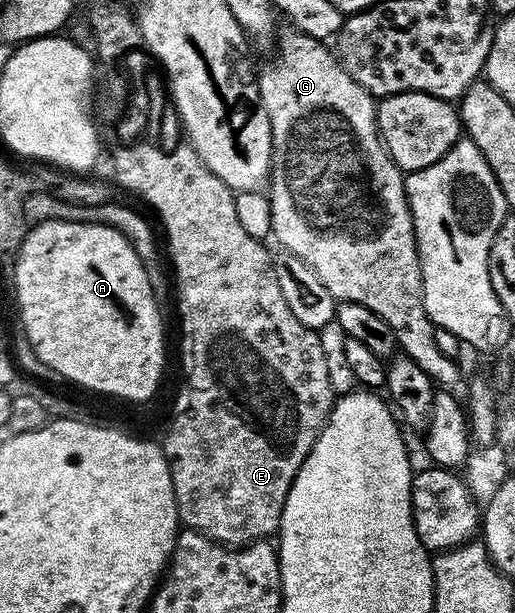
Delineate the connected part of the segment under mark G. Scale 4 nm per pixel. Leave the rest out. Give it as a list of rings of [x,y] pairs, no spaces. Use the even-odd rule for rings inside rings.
[[[288,30],[283,32],[281,36],[279,36],[280,34],[276,36],[276,39],[278,38],[277,56],[274,57],[273,63],[267,64],[265,68],[260,68],[259,71],[261,107],[269,118],[271,141],[273,142],[273,156],[269,162],[269,181],[267,184],[272,238],[277,238],[285,246],[282,248],[288,254],[302,259],[317,274],[319,281],[323,281],[323,285],[327,285],[327,289],[332,293],[334,300],[355,301],[359,305],[367,305],[367,309],[371,309],[371,313],[378,315],[393,330],[396,346],[406,356],[412,358],[414,363],[423,369],[427,377],[432,379],[440,390],[451,393],[456,399],[464,400],[468,396],[470,384],[467,379],[461,376],[456,361],[448,359],[441,352],[441,347],[437,344],[438,332],[435,330],[435,325],[429,320],[429,314],[425,308],[425,295],[421,291],[421,261],[417,254],[417,235],[413,231],[413,214],[409,209],[409,198],[405,192],[405,175],[398,167],[397,162],[386,151],[381,133],[377,130],[377,108],[374,96],[368,95],[346,73],[336,54],[330,48],[328,51],[325,48],[328,46],[322,40],[306,35],[304,31]]]

